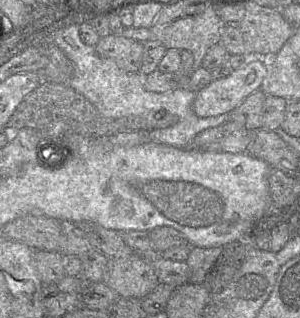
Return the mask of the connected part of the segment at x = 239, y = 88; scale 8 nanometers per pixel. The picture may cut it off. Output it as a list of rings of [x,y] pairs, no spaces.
[[[248,57],[247,61],[226,77],[213,80],[196,93],[192,103],[200,118],[230,114],[242,101],[261,90],[268,74],[268,61],[261,57]]]

